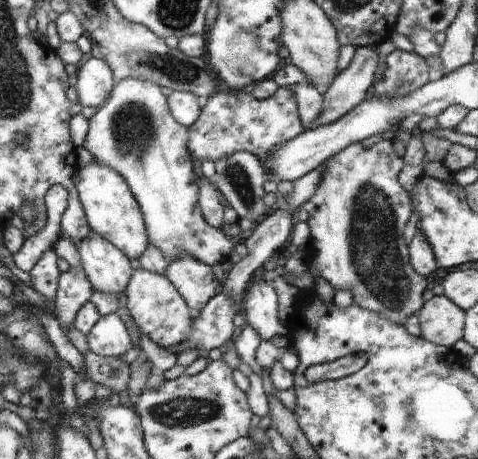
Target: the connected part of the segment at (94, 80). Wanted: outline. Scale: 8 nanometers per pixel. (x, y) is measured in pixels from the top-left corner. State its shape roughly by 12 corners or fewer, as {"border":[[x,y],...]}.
{"border":[[90,57],[76,72],[82,107],[100,108],[115,81],[110,66]]}

